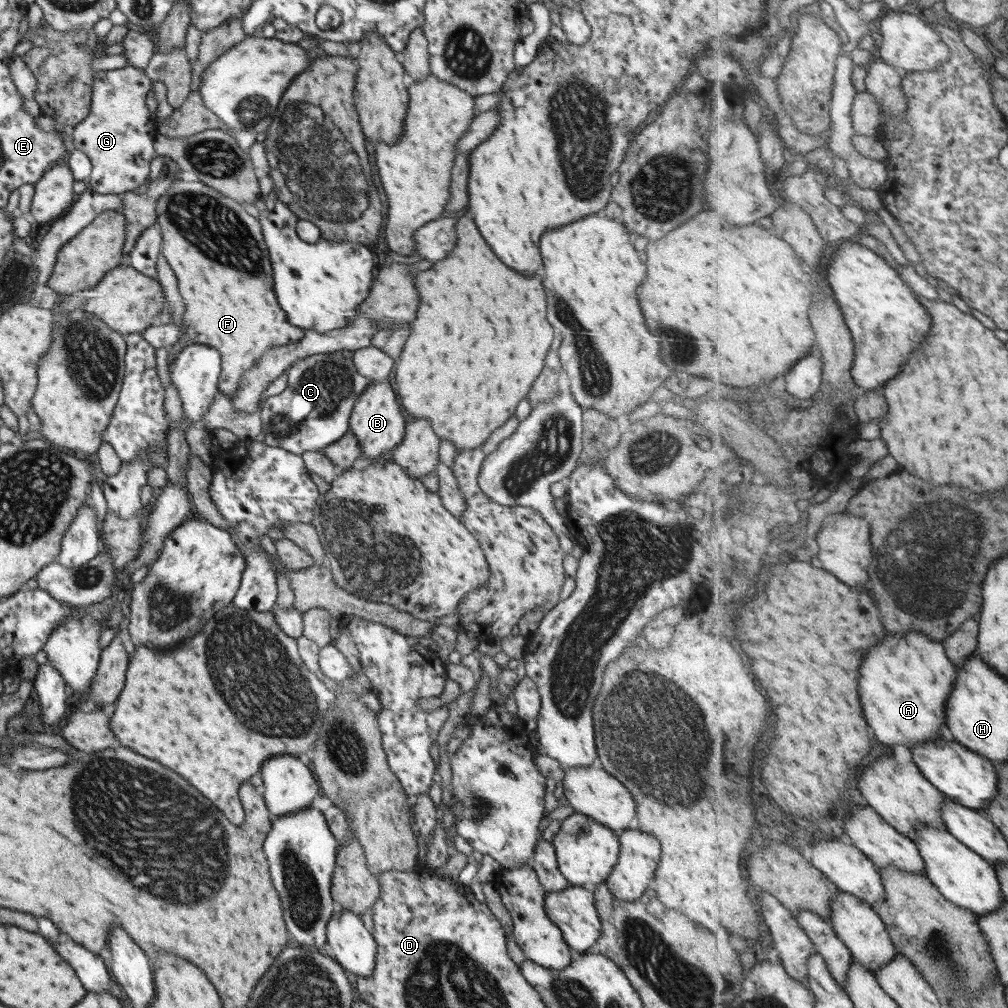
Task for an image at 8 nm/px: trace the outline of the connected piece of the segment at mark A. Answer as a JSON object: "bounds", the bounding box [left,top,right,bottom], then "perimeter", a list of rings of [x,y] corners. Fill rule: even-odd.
{"bounds":[861,633,958,749],"perimeter":[[[908,633],[905,637],[887,636],[885,642],[869,652],[861,666],[861,700],[875,736],[891,749],[899,744],[911,749],[948,735],[945,710],[958,675],[942,640],[920,633]]]}

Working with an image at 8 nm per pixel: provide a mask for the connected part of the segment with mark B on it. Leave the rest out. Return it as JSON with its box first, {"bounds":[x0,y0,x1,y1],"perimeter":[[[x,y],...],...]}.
{"bounds":[348,381,406,461],"perimeter":[[[372,381],[355,398],[348,418],[348,430],[357,438],[359,450],[365,458],[370,461],[382,460],[388,458],[391,450],[403,440],[405,418],[406,415],[397,404],[395,394],[388,382]]]}

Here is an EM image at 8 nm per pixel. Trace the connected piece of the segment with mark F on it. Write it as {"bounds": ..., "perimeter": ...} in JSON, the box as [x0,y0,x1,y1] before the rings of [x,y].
{"bounds":[155,179,304,400],"perimeter":[[[174,179],[169,190],[157,198],[155,216],[161,229],[160,253],[173,270],[179,295],[185,304],[181,326],[189,343],[204,344],[220,354],[217,388],[231,400],[231,396],[237,392],[243,372],[252,368],[259,356],[263,356],[267,350],[299,342],[304,333],[301,328],[287,322],[285,312],[277,304],[271,263],[265,241],[261,237],[259,221],[249,215],[238,202],[205,186],[201,181],[185,182],[178,179]]]}

